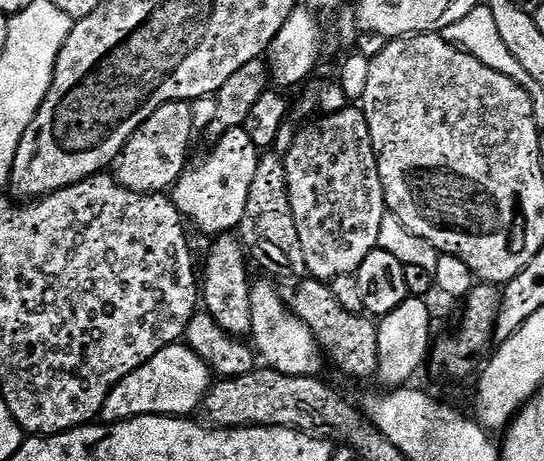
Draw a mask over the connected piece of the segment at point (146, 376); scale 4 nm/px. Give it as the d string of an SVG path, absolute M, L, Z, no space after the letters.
M175 343L164 347L148 363L144 363L136 371L132 371L120 383L116 383L114 390L108 395L108 399L102 405L101 420L106 423L126 421L130 417L143 417L153 413L161 413L164 417L186 417L193 409L197 410L207 393L210 392L212 374L206 361L194 349L190 349L184 343Z

